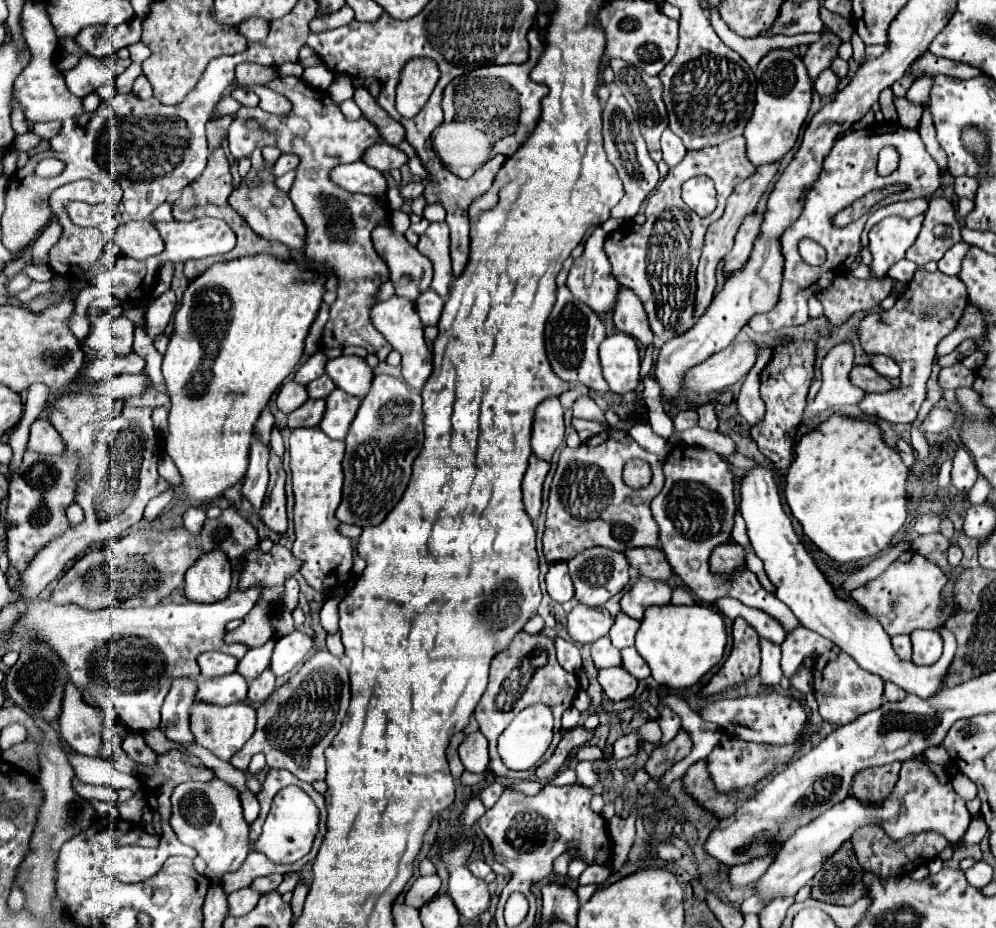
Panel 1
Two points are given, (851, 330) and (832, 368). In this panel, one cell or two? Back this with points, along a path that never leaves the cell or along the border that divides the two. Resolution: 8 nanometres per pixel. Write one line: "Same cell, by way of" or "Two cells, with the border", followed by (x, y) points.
Two cells, with the border (822, 380), (821, 365), (823, 364), (823, 359), (825, 359), (825, 355), (835, 345), (841, 342), (852, 343), (855, 365)

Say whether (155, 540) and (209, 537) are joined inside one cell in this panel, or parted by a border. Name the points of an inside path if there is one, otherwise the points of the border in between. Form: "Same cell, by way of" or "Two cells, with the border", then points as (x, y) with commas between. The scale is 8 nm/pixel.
Same cell, by way of (172, 539)

